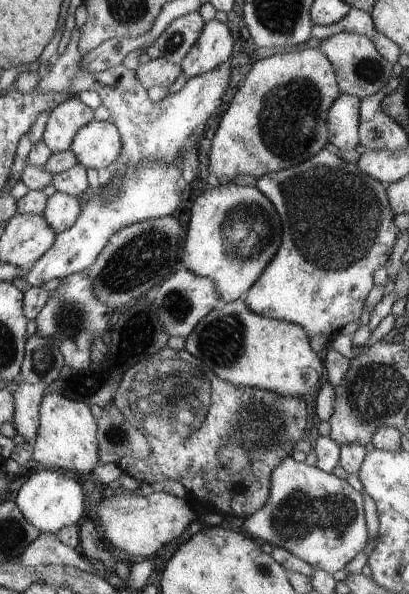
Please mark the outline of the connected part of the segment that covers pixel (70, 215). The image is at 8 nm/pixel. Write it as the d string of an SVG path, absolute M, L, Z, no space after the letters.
M56 192L47 198L45 209L42 216L45 221L60 234L63 230L69 229L82 210L83 202L80 198Z

